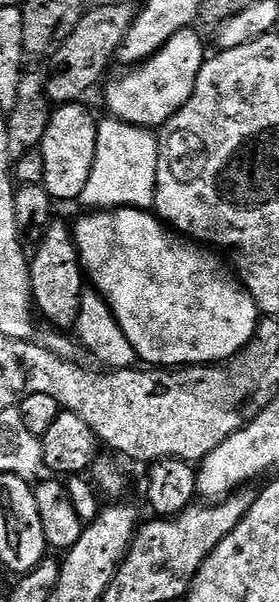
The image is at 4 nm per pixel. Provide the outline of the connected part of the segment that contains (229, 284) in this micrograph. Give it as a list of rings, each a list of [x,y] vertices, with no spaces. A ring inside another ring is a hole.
[[[119,207],[85,215],[72,225],[85,280],[95,285],[91,286],[114,312],[128,343],[147,366],[185,367],[229,361],[254,337],[260,320],[258,305],[250,292],[236,283],[217,252],[171,231],[153,212],[144,209]]]

